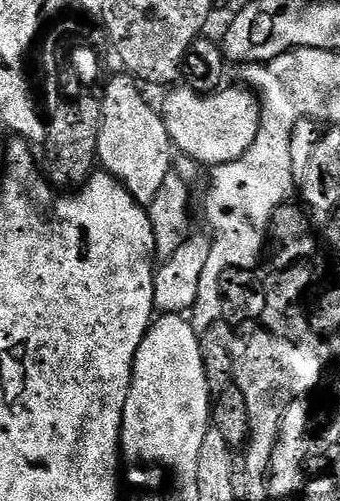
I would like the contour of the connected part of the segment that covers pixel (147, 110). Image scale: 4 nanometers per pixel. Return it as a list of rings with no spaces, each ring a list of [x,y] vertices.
[[[128,73],[120,74],[114,74],[104,84],[105,91],[100,96],[105,109],[101,112],[96,158],[104,170],[125,186],[137,203],[148,205],[154,201],[169,172],[174,170],[175,148],[160,110],[145,100],[138,80]]]

